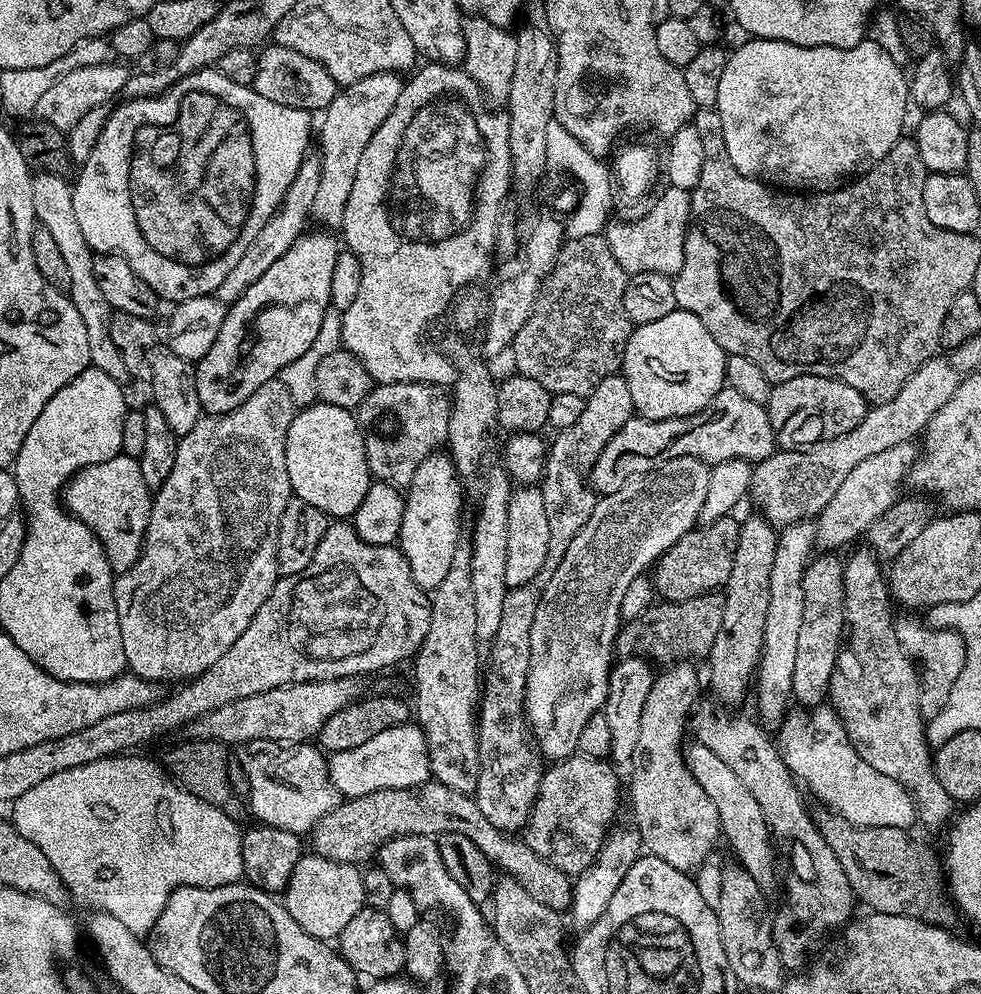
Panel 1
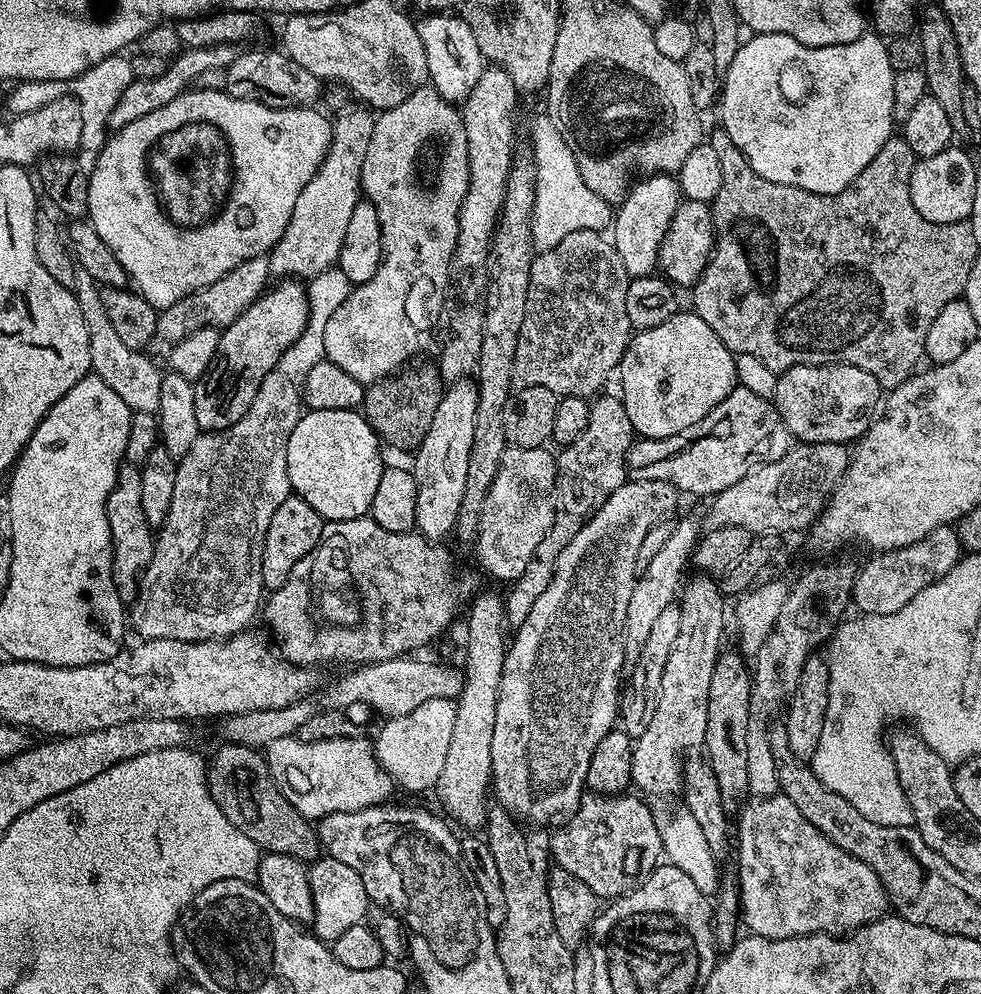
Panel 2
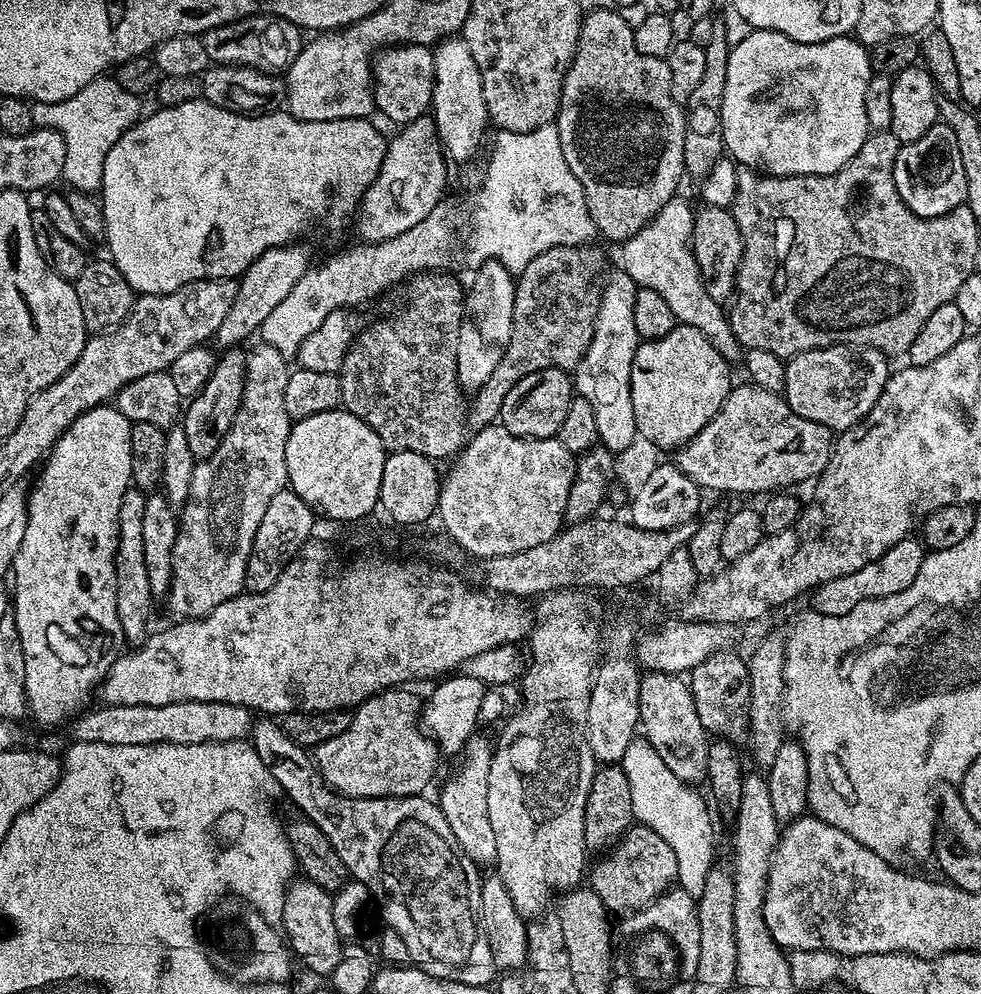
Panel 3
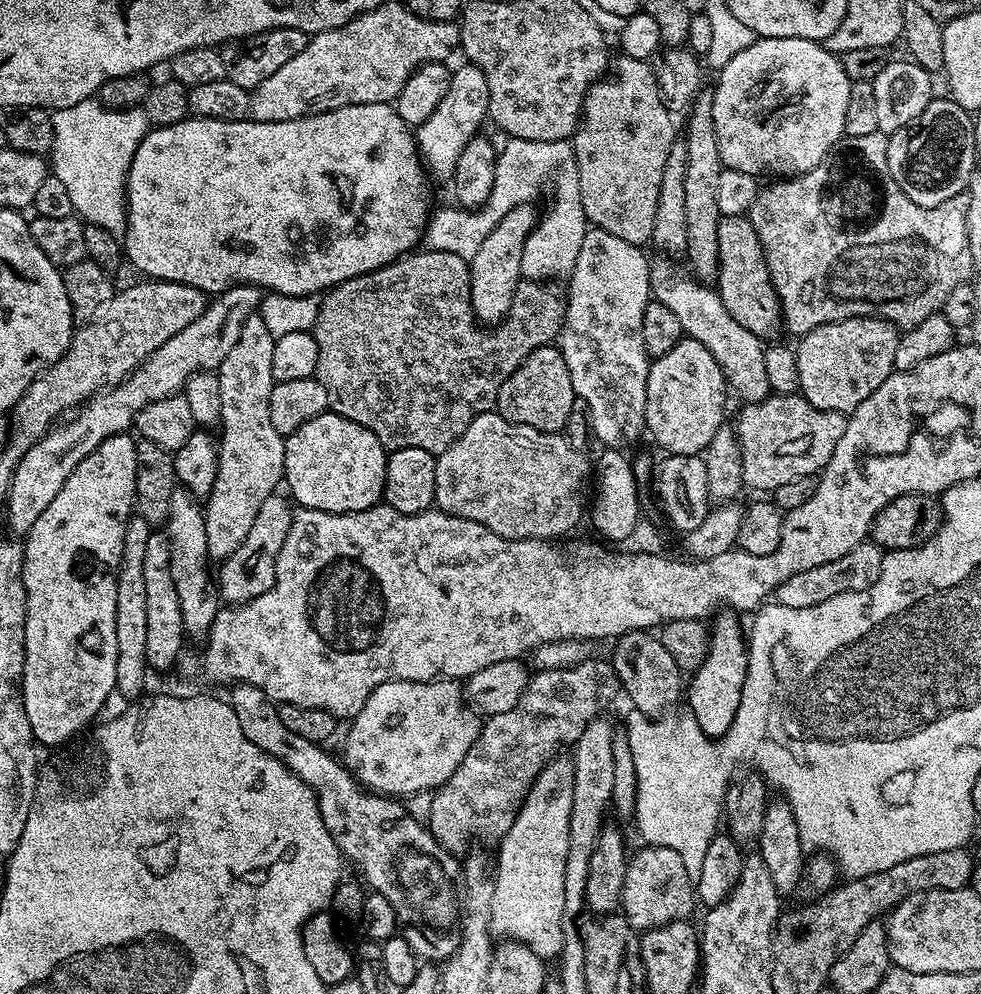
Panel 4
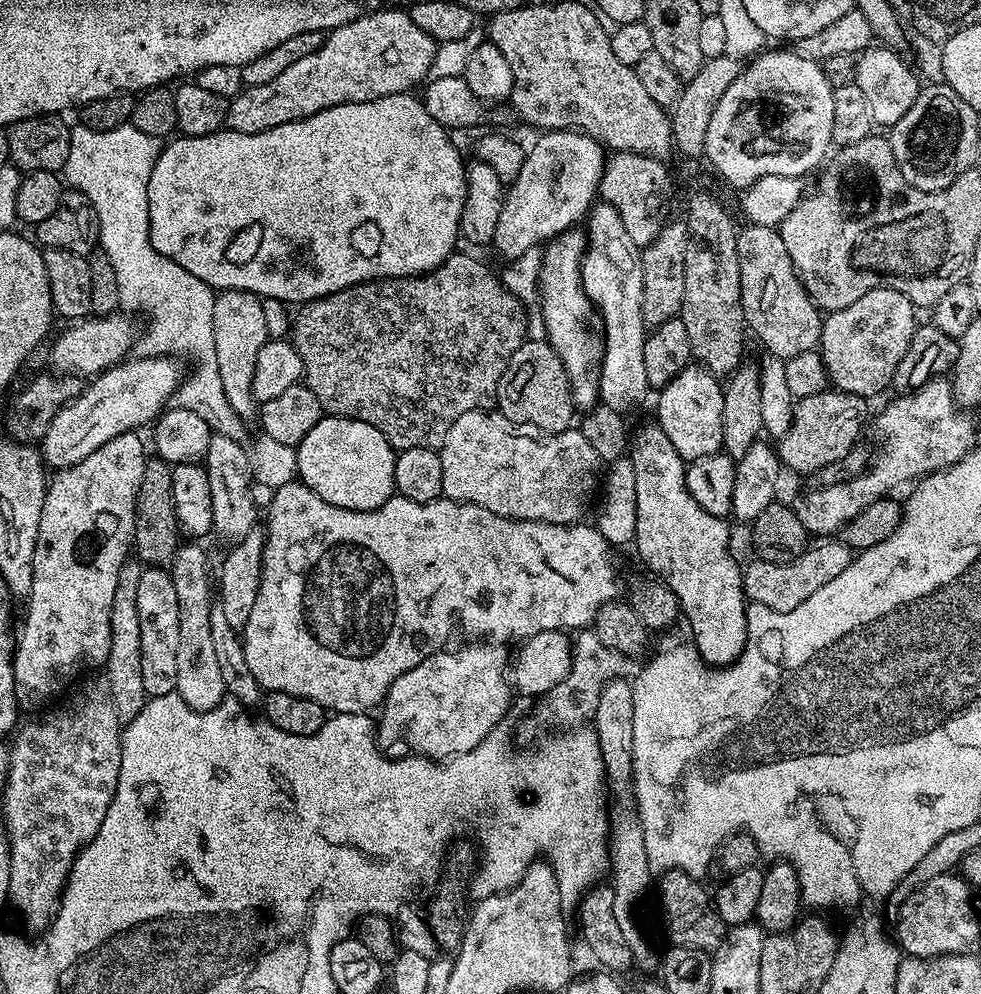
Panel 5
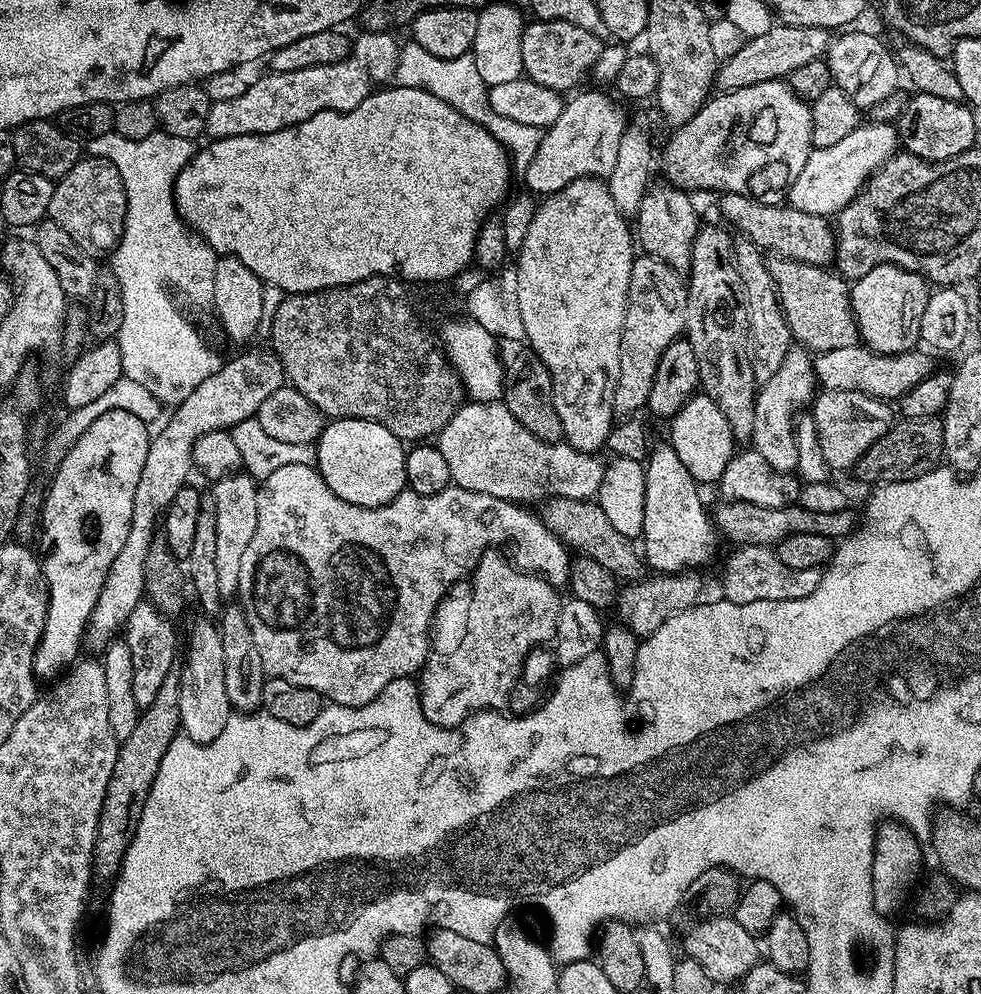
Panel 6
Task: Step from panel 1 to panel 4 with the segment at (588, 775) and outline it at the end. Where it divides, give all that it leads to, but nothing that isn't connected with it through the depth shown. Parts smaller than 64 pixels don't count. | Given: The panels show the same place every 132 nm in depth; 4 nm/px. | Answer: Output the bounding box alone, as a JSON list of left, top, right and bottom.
[620,846,698,930]

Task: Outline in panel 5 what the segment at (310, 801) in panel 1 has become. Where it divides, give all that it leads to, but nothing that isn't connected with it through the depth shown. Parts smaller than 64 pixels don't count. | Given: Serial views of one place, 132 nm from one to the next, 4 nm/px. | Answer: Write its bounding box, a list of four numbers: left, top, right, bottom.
[376,642,513,762]

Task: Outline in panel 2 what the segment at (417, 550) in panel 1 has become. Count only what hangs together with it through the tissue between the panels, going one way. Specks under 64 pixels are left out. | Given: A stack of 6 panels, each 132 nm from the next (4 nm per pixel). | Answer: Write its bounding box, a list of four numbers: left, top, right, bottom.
[410,378,478,542]

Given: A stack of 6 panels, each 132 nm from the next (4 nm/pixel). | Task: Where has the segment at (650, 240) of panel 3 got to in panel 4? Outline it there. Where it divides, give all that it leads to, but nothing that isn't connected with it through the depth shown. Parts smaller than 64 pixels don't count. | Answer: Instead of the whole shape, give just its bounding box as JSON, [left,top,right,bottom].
[649,257,771,403]

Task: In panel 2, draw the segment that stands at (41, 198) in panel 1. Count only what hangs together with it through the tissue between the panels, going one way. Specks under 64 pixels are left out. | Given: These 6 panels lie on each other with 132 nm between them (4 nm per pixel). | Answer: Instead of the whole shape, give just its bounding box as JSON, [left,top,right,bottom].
[72,267,164,413]

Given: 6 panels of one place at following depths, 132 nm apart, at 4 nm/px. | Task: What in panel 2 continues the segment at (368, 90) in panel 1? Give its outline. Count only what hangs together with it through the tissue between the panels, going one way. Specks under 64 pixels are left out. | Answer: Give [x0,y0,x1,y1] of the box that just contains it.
[267,106,376,282]

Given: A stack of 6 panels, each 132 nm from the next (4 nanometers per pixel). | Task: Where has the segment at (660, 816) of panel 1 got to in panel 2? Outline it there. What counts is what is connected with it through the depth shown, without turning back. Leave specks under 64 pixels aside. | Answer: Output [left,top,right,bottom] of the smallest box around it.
[632,574,725,796]

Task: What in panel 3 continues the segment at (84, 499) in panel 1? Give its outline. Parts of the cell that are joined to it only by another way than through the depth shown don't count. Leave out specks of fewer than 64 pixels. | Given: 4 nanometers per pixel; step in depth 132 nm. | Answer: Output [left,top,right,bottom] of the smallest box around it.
[116,486,154,646]

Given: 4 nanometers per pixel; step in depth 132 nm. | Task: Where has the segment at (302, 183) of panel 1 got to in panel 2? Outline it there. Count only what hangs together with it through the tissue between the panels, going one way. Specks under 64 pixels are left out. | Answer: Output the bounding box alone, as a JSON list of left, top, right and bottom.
[156,255,272,342]

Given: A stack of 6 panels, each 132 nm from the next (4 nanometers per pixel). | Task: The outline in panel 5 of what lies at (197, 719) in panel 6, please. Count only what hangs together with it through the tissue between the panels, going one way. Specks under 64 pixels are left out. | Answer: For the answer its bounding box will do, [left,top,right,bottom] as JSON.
[170,543,226,712]

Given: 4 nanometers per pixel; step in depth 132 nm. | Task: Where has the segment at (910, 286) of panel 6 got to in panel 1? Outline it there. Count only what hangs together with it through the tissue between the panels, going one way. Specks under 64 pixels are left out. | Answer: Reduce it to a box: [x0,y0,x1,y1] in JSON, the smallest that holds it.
[767,376,870,449]

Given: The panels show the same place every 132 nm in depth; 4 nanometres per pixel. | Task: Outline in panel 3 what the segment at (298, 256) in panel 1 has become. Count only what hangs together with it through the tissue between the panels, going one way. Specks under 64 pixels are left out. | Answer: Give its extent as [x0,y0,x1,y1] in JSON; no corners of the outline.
[182,346,248,461]

